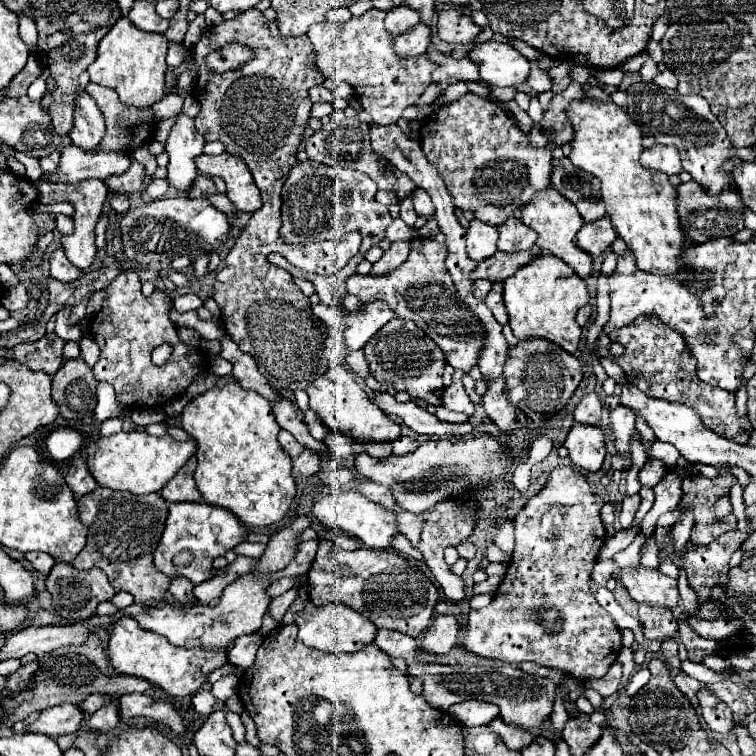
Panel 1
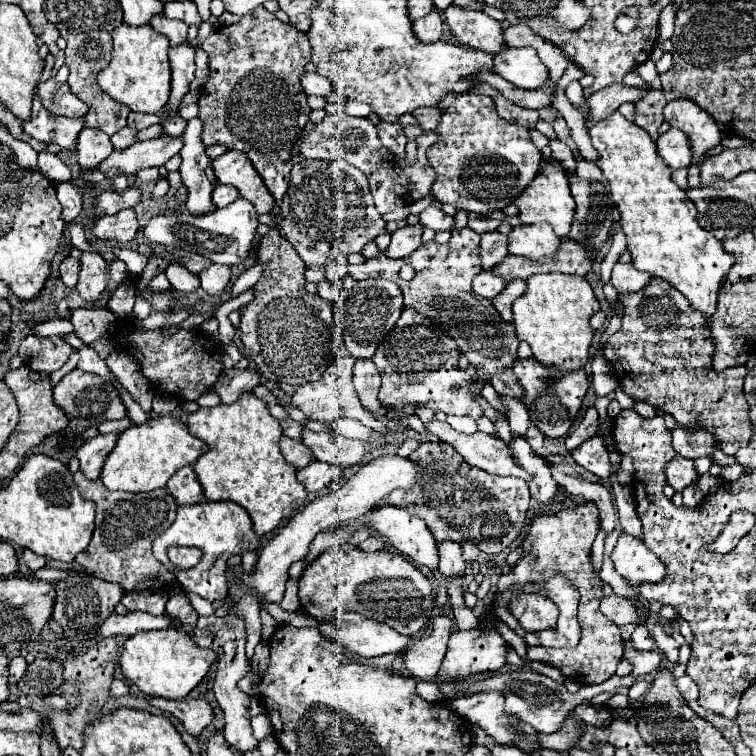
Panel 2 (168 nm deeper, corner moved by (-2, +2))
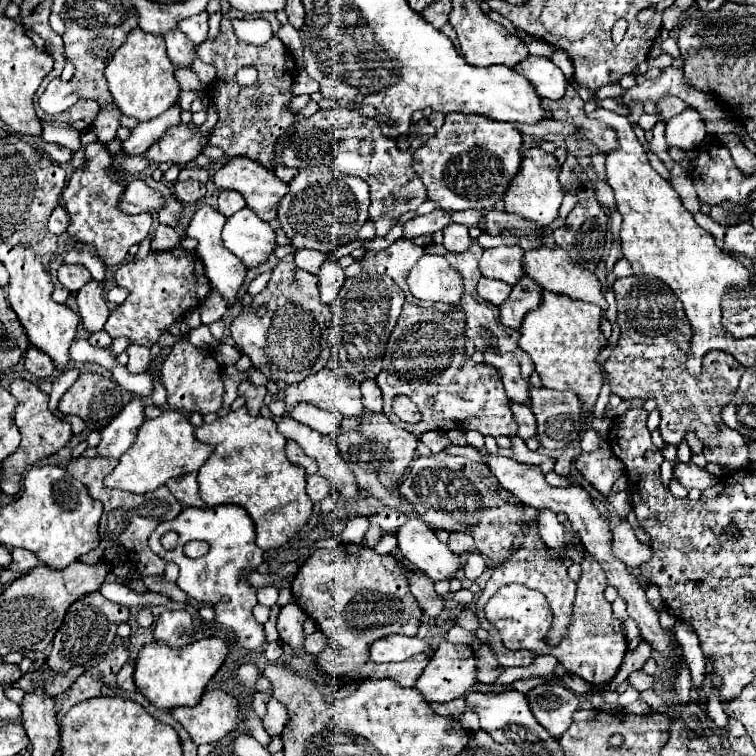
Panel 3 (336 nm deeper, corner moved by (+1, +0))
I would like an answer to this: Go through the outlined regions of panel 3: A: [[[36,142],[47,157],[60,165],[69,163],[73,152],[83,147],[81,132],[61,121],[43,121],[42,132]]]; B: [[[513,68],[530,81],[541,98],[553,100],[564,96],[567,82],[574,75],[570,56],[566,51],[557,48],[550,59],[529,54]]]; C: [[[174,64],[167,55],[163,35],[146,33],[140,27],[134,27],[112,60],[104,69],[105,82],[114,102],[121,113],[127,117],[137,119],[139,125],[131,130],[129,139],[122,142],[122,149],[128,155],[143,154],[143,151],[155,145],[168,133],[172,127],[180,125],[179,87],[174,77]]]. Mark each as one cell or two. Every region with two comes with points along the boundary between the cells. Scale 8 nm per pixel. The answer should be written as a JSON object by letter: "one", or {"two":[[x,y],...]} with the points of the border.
{"A":{"two":[[38,139],[60,144],[72,152]]},"B":{"two":[[550,59],[563,73],[567,81]]},"C":{"two":[[177,102],[173,102],[158,116],[139,122]]}}

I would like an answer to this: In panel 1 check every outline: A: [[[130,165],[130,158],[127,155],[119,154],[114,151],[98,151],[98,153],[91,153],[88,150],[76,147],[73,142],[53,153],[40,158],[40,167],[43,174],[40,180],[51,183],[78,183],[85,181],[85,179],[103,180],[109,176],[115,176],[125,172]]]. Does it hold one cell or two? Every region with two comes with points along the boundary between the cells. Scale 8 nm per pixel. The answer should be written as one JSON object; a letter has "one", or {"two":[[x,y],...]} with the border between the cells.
{"A":{"two":[[60,153],[59,163],[54,170],[43,172]]}}

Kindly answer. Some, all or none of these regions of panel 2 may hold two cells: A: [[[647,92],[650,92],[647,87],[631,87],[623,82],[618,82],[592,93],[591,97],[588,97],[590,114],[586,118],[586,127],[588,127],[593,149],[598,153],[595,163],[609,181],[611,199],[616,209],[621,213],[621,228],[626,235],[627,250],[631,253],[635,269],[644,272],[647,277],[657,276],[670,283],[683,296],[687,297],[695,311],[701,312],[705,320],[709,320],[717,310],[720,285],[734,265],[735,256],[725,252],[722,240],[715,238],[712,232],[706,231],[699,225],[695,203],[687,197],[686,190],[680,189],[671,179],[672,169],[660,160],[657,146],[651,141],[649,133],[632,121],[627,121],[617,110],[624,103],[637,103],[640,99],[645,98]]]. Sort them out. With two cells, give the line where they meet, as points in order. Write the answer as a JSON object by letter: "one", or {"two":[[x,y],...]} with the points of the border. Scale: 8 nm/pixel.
{"A":{"two":[[617,111],[615,110],[588,128]]}}

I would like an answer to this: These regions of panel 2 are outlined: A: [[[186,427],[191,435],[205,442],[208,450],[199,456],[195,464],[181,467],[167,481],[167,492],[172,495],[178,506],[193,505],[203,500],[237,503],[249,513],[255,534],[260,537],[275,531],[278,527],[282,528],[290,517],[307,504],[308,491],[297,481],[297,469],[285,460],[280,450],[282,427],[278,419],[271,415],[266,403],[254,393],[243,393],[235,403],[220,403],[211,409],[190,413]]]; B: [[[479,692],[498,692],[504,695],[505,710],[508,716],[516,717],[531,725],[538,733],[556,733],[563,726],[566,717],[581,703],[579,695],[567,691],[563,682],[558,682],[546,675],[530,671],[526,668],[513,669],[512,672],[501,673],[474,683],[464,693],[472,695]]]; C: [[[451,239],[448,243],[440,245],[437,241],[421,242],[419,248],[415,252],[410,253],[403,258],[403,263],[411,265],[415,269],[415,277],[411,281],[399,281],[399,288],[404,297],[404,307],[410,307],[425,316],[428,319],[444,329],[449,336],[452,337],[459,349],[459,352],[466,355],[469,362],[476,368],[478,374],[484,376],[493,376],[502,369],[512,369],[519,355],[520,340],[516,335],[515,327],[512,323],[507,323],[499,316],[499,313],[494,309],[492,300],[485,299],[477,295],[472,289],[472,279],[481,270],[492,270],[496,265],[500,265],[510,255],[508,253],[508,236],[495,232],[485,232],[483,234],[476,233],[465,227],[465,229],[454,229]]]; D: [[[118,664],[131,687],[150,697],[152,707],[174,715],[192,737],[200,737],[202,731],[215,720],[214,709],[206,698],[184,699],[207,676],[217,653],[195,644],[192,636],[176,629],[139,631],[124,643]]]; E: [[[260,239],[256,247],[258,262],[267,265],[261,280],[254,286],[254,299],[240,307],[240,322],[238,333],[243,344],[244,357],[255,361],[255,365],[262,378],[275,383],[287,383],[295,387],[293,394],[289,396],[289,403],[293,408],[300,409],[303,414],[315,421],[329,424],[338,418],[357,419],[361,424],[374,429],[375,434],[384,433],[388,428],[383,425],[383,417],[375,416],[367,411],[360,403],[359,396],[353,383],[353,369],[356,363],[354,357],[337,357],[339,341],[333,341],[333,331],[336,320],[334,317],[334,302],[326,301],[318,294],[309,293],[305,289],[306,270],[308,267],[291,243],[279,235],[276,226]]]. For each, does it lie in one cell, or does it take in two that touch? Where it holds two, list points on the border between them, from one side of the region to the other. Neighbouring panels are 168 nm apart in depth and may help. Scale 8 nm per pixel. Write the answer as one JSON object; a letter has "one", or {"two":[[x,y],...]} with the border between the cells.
{"A":{"two":[[193,464],[193,470],[202,487],[204,499]]},"B":"one","C":{"two":[[481,235],[479,238],[479,260],[482,269]]},"D":{"two":[[150,698],[160,696],[167,699],[183,699]]},"E":{"two":[[336,358],[315,380],[304,382],[295,387]]}}

